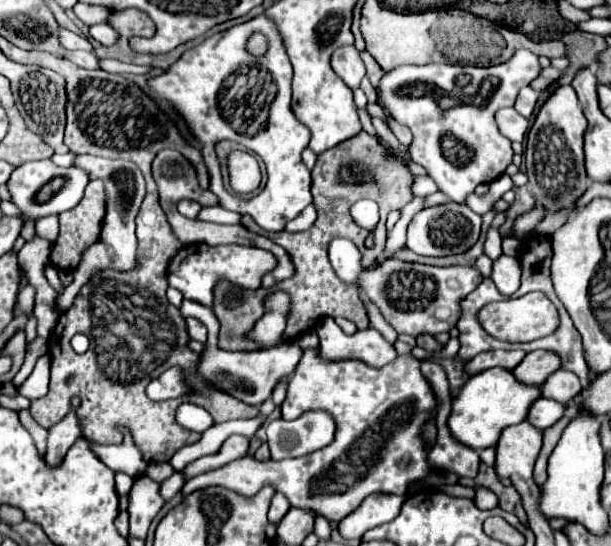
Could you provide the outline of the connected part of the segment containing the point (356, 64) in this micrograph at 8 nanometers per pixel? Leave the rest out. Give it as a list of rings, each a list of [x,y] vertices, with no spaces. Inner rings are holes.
[[[340,46],[332,54],[332,68],[336,74],[346,82],[350,88],[358,88],[360,80],[366,74],[364,62],[360,58],[360,52],[354,46]]]

